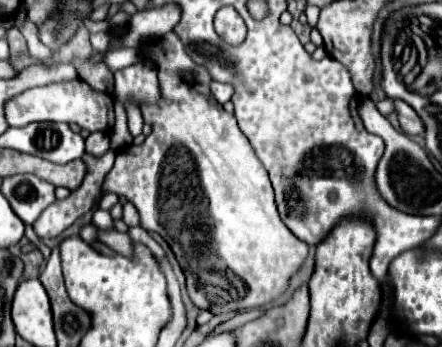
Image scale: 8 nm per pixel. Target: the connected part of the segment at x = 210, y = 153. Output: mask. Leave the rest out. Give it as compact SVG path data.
M176 39L176 55L162 55L158 59L160 99L140 107L144 123L152 127L148 145L142 145L140 169L110 171L102 183L102 193L116 193L138 209L142 227L160 233L174 251L186 275L186 289L192 303L198 309L218 315L276 301L288 289L292 275L304 265L308 245L294 237L278 217L266 169L254 157L254 149L238 129L236 117L222 111L210 97L210 81L206 69L198 67Z

